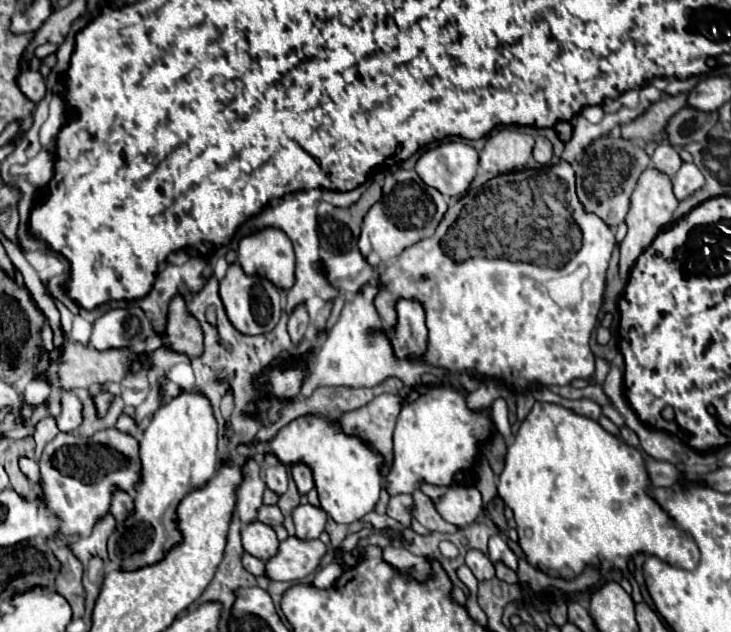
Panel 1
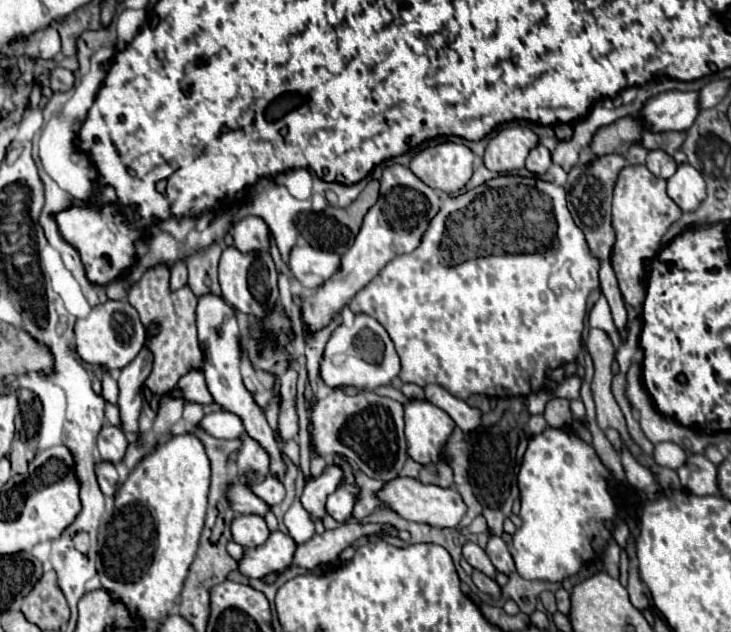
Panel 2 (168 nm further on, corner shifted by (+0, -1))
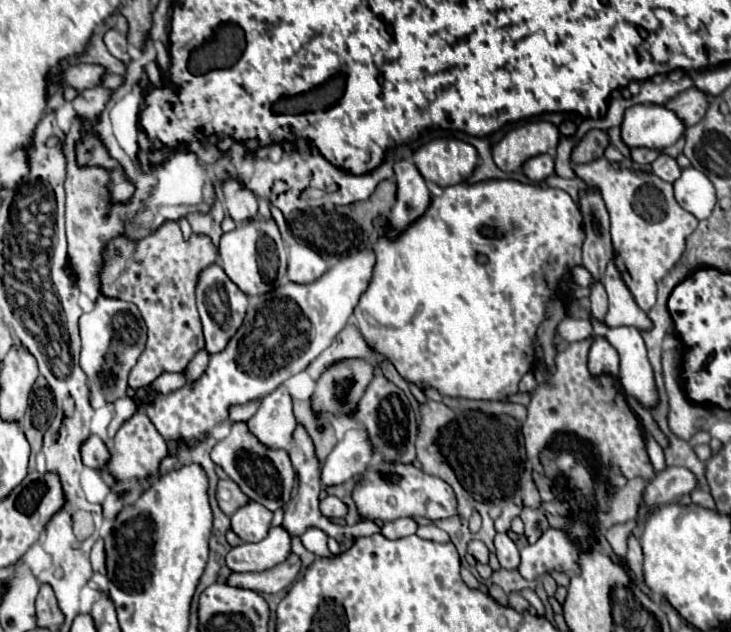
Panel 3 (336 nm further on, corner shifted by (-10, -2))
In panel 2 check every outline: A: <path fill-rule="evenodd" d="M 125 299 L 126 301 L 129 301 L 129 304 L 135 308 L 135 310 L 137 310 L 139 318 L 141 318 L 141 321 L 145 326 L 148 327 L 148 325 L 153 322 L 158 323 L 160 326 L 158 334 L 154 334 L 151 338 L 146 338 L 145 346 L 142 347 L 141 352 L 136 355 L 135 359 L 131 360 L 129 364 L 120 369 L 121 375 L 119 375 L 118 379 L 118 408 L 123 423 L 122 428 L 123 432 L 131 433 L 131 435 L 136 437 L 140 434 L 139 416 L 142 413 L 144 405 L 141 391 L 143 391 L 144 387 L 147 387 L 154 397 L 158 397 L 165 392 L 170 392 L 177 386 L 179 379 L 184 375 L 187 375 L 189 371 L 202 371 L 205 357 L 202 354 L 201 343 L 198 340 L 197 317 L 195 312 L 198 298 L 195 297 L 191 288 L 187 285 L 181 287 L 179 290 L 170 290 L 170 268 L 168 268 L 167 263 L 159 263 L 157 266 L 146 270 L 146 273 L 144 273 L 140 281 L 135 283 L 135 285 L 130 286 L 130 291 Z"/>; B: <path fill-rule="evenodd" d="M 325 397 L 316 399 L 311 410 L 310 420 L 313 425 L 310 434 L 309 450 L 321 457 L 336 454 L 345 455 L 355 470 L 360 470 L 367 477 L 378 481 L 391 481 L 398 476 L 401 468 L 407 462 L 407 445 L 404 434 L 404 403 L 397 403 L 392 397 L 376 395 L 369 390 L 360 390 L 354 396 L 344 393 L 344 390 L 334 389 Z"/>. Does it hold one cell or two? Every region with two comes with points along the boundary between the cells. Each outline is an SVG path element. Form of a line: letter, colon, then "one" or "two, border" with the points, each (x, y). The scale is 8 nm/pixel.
A: two, border (145, 344), (152, 357), (152, 367), (144, 380), (145, 386)
B: one

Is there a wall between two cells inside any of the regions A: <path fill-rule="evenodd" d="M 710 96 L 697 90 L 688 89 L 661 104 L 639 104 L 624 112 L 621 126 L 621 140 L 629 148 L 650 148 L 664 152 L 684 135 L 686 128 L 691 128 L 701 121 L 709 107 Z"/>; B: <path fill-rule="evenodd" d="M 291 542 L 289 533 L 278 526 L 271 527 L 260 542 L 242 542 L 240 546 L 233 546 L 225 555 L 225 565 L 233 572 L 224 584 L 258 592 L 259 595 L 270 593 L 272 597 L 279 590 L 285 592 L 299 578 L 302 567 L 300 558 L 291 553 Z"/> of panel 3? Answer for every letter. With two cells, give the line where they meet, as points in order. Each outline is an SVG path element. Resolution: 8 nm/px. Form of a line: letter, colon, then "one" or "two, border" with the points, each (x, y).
A: two, border (662, 105), (670, 109), (686, 127)
B: two, border (290, 552), (282, 561), (267, 569), (233, 572)

